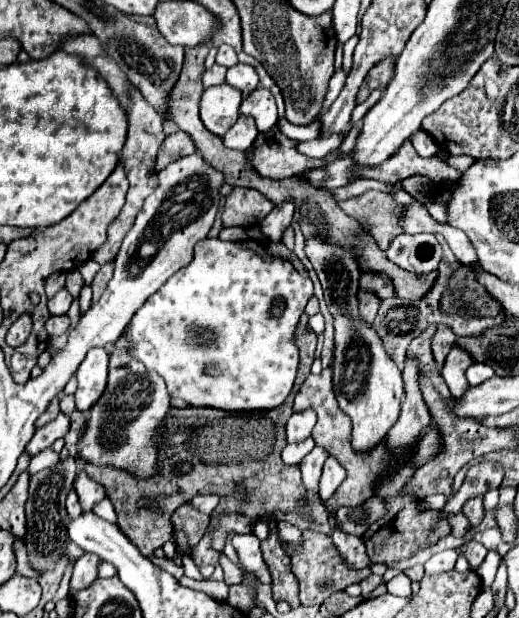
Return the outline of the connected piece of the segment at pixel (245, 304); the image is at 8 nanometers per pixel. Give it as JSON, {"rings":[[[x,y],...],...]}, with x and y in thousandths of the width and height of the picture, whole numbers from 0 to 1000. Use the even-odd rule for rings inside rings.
{"rings":[[[397,383],[378,393],[366,429],[339,439],[258,506],[239,542],[258,555],[250,574],[277,587],[285,600],[312,607],[331,642],[347,642],[374,659],[416,659],[432,665],[524,662],[543,655],[563,633],[574,594],[566,532],[597,481],[597,448],[582,448],[559,422],[524,416],[501,390],[474,387],[451,393]],[[532,477],[547,477],[551,484],[551,500],[539,513],[520,510],[520,490]]]}

